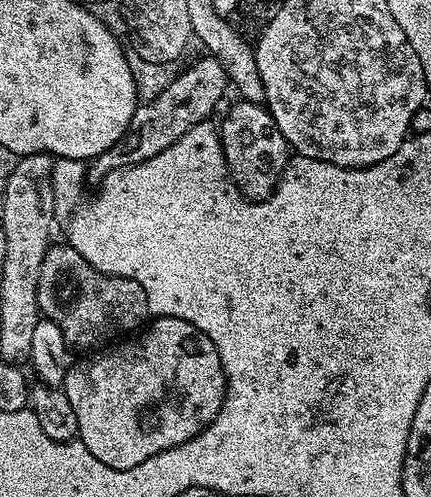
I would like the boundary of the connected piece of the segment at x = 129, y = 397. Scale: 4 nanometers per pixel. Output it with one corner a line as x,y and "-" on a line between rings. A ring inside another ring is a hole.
156,317
154,321
134,336
115,344
120,346
112,345
108,354
87,358
84,362
76,361
61,387
77,415
78,441
83,442
101,464
109,464
109,468
137,468
137,464
149,456
157,456
157,452
193,440
193,436
200,434
215,419
217,412
221,412
225,400
227,377
221,356
217,356
217,348
213,348
213,340
209,340
205,332
193,328
189,320

